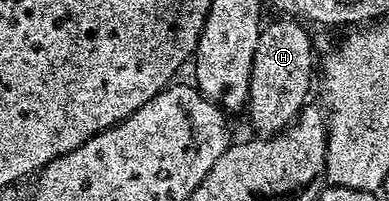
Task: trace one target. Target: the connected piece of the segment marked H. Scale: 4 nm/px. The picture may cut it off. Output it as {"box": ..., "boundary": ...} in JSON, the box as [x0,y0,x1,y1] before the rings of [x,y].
{"box":[248,18,317,136],"boundary":[[[277,18],[262,29],[252,62],[248,90],[251,124],[256,133],[274,136],[292,124],[302,108],[307,107],[311,92],[311,75],[317,72],[317,56],[311,53],[311,36],[295,18]]]}

